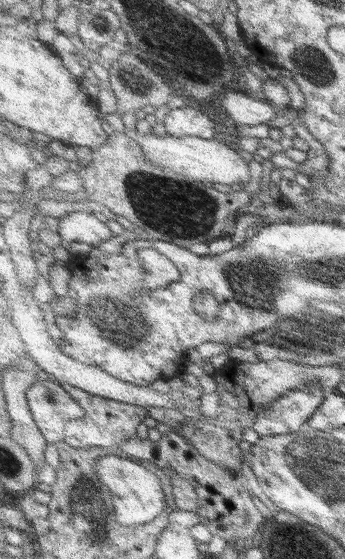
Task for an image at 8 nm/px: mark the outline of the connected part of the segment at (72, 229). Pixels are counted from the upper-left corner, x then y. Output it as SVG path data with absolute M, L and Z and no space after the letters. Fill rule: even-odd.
M73 212L60 219L60 233L65 240L83 242L98 247L101 242L113 238L113 230L103 220L87 212Z

